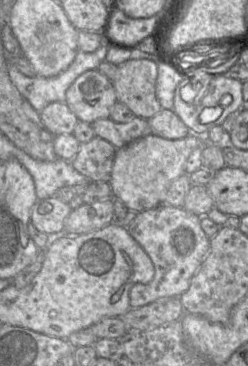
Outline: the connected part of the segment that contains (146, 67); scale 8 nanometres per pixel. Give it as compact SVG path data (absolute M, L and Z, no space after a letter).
M130 59L118 65L112 80L118 102L125 104L136 117L149 119L162 106L156 96L157 64L148 59Z

